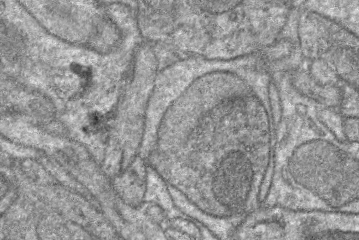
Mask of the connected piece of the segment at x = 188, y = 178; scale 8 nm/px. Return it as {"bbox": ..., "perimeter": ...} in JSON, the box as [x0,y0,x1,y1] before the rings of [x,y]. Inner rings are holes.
{"bbox":[148,94,269,217],"perimeter":[[[251,94],[218,104],[201,119],[184,144],[169,151],[155,148],[148,164],[203,212],[217,217],[248,215],[261,206],[258,195],[269,164],[269,149],[267,113]]]}

